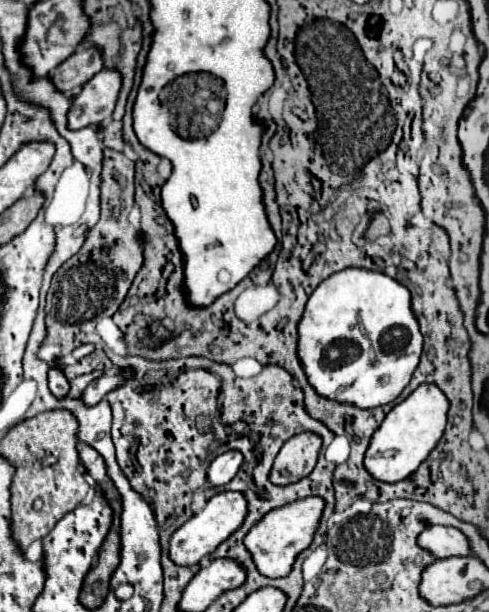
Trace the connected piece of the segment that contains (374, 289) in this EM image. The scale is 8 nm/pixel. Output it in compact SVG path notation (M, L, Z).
M346 268L322 280L306 304L304 316L298 324L298 334L298 354L314 390L320 396L354 404L358 408L378 408L396 400L408 386L424 346L412 310L410 290L388 274L366 268Z

